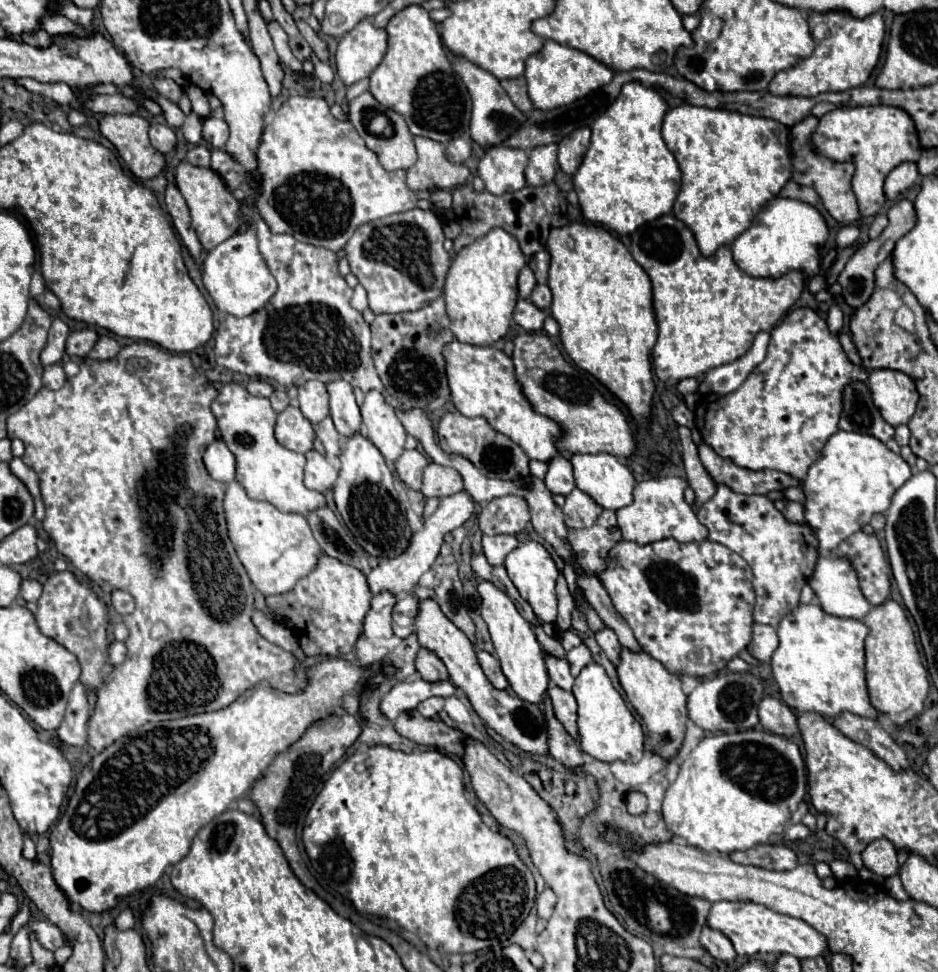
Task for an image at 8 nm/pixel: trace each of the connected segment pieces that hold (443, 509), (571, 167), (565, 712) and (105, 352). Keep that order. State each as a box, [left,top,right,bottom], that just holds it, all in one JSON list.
[[368,490,474,596],[558,128,590,174],[548,686,578,740],[88,336,120,360]]

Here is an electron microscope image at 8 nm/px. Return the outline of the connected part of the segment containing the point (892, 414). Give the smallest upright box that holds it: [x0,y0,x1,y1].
[868,370,918,426]

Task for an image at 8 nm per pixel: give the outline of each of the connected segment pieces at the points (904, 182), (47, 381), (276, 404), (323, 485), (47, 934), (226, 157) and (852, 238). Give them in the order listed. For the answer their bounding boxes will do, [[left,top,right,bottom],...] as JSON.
[[884,162,918,200],[42,364,66,390],[270,390,290,412],[304,450,338,494],[30,920,66,950],[212,150,236,176],[836,226,860,248]]

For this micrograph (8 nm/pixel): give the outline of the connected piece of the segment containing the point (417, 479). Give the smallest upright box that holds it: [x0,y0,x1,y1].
[396,450,428,490]

